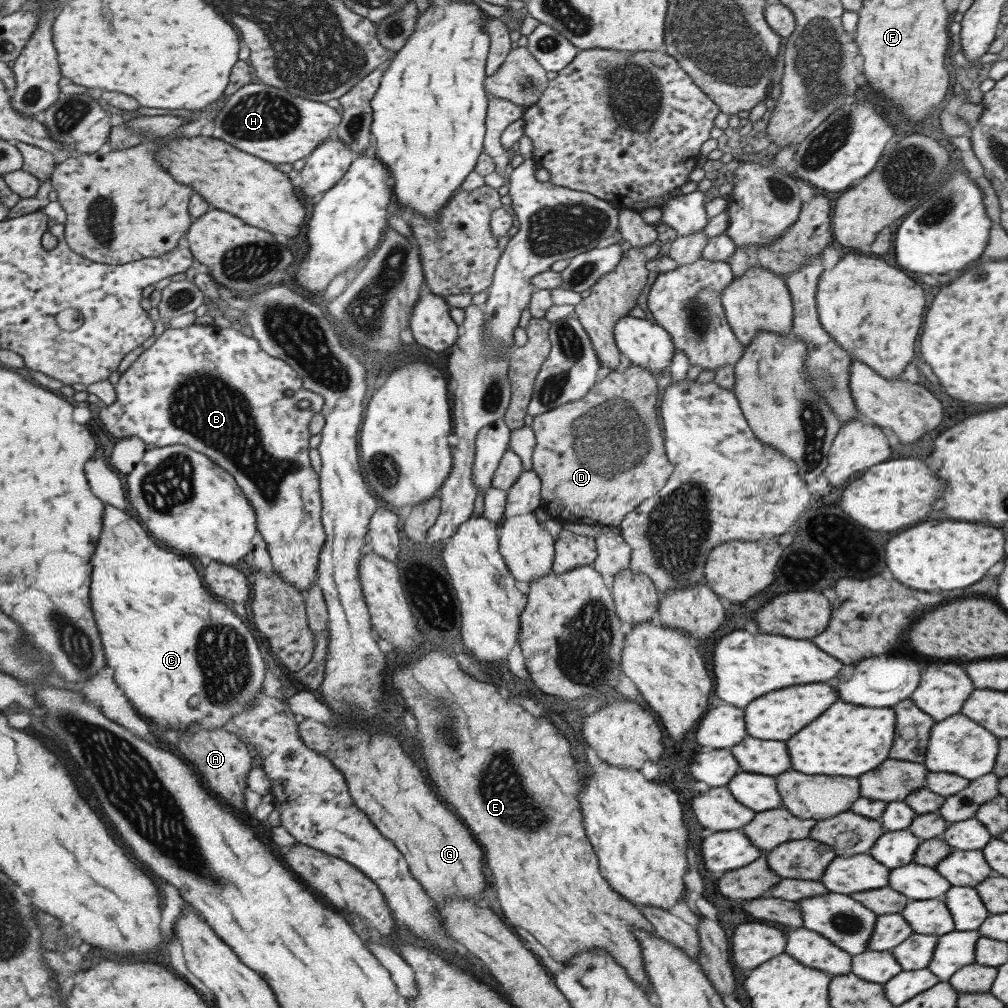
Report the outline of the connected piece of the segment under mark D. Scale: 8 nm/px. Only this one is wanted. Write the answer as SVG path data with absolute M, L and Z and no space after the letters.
M629 365L623 372L612 370L601 381L596 382L580 399L561 404L532 418L531 431L535 447L532 453L532 468L540 482L540 501L544 503L549 518L555 518L557 486L559 486L559 506L557 518L571 520L605 520L587 522L591 526L617 527L621 519L637 505L658 495L665 486L672 465L665 458L661 439L661 420L655 415L657 384L653 373L637 365Z

